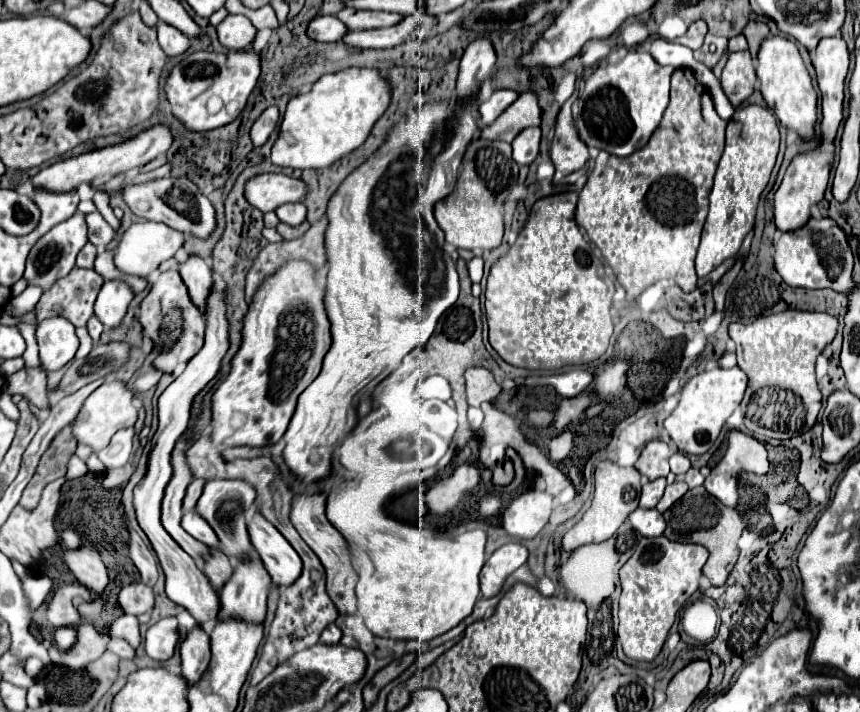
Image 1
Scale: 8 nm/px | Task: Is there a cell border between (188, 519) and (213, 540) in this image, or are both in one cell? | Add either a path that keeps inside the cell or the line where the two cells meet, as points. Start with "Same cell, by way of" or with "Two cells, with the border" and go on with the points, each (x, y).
Same cell, by way of (201, 528)

